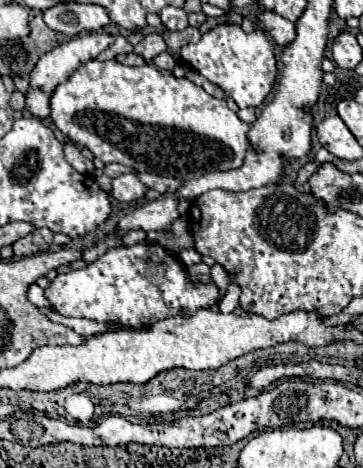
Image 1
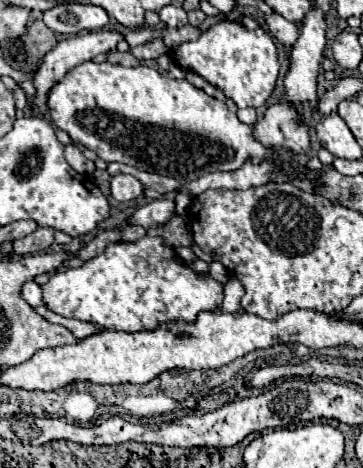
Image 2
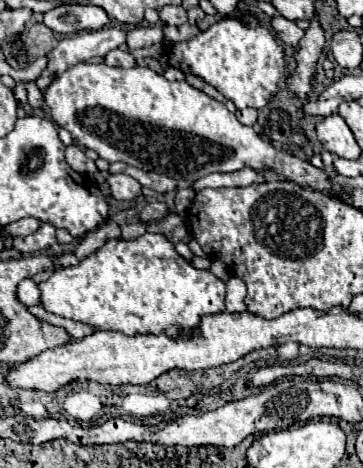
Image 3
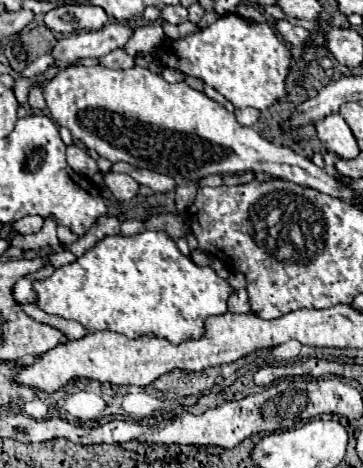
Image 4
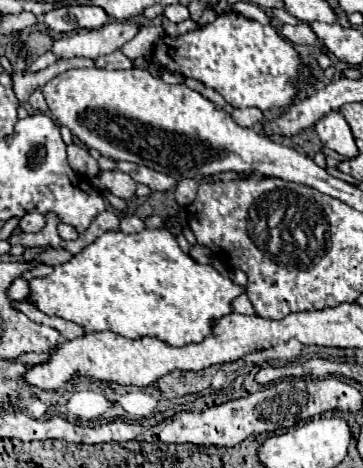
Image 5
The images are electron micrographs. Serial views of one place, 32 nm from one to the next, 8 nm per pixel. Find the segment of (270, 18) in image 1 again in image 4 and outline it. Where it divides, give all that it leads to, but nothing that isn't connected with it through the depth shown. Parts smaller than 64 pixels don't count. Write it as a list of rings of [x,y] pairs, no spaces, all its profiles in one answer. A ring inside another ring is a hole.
[[[276,20],[276,32],[278,32],[278,36],[282,36],[284,42],[288,42],[292,46],[302,46],[308,40],[308,30],[294,26],[288,20]]]

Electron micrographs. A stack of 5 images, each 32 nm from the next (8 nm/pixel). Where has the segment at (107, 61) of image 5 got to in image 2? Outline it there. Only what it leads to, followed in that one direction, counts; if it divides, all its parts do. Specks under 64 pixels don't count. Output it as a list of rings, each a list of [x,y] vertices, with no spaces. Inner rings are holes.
[[[112,52],[110,62],[114,64],[122,64],[122,66],[138,66],[142,64],[138,58],[134,58],[130,52]]]

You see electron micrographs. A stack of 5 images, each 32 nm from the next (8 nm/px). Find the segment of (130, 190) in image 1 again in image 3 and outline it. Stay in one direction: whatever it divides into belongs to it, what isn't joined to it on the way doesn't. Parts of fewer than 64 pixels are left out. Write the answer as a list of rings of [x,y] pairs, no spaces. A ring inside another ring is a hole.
[[[112,174],[108,178],[108,184],[112,190],[112,198],[116,200],[132,200],[140,194],[140,182],[128,174]]]

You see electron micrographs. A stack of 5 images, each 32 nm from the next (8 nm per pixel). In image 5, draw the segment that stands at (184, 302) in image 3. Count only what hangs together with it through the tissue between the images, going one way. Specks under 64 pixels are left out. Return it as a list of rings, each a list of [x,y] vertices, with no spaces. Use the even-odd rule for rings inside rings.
[[[142,230],[138,234],[124,232],[104,232],[96,238],[84,252],[76,254],[70,262],[56,266],[46,278],[30,280],[30,302],[36,304],[48,316],[60,316],[80,324],[86,332],[110,330],[124,338],[154,336],[172,346],[184,346],[190,342],[200,342],[208,336],[214,320],[230,314],[230,302],[244,292],[230,278],[220,276],[210,264],[202,266],[184,254],[176,238],[164,230]]]

